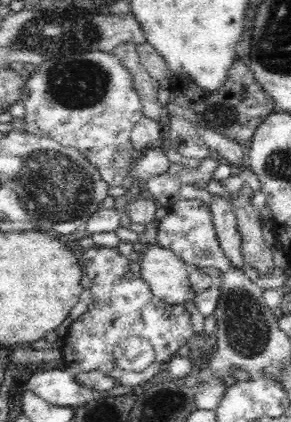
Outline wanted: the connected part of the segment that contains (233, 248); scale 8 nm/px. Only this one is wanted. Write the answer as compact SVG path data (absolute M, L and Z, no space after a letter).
M181 183L179 200L200 200L205 203L213 215L213 226L224 254L234 267L243 268L241 253L242 237L237 217L226 198L212 195L206 189Z

